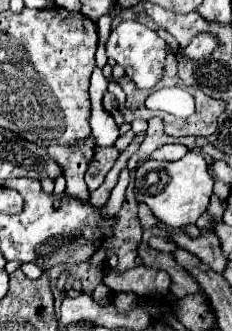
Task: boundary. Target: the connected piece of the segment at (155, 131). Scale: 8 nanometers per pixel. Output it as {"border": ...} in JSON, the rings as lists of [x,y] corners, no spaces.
{"border":[[[159,117],[151,118],[148,120],[148,134],[146,134],[146,140],[142,142],[140,150],[130,158],[128,168],[130,168],[130,170],[136,170],[136,168],[138,168],[138,162],[146,162],[146,160],[150,158],[150,154],[152,154],[158,146],[167,143],[176,143],[176,139],[166,134],[163,122]]]}

